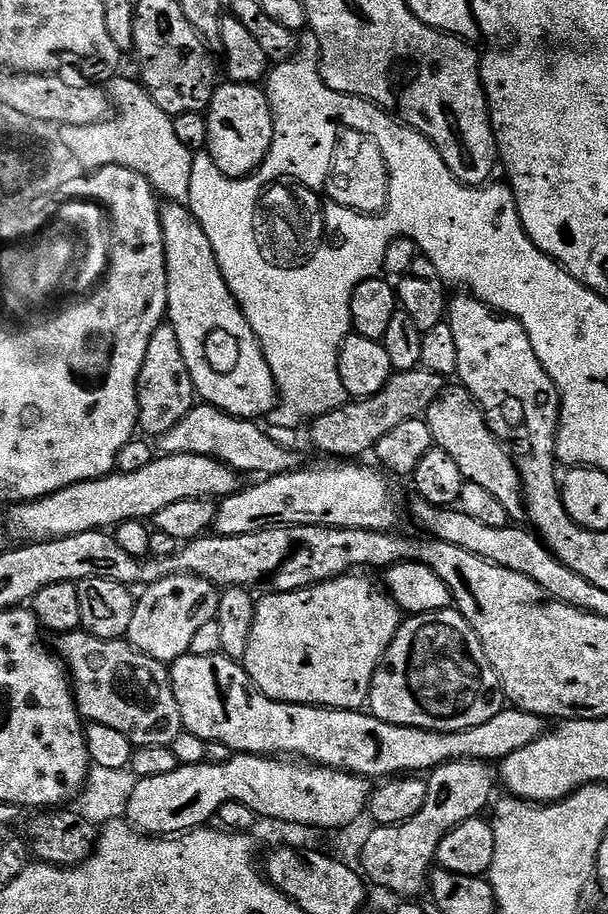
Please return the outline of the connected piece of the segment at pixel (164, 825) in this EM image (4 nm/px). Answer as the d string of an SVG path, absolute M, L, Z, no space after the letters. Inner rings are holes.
M234 754L230 757L230 759L226 762L222 762L221 764L209 764L207 762L202 764L181 764L170 774L158 774L157 776L151 776L145 780L137 779L136 785L134 786L134 792L128 802L126 819L137 832L149 838L172 838L177 834L191 832L194 828L207 825L209 821L215 817L218 806L222 806L226 802L242 802L242 806L250 806L250 810L254 810L257 817L263 819L265 816L268 820L281 820L284 824L301 824L304 828L333 828L333 830L339 830L354 822L354 820L359 816L365 815L368 806L368 798L371 796L372 790L373 785L369 783L365 777L355 776L353 772L340 772L336 768L321 768L314 764L301 762L296 758L273 758L271 756Z

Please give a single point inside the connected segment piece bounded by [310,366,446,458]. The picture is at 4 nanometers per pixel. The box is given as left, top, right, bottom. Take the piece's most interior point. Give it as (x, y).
(353, 430)

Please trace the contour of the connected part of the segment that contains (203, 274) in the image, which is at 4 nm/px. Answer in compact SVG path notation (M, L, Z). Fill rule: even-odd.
M165 203L160 210L160 221L168 275L166 320L174 326L174 334L178 334L178 346L182 350L182 358L186 358L186 366L190 370L190 378L196 387L197 397L203 403L210 404L226 415L236 416L240 420L255 421L260 418L256 416L267 417L278 403L274 374L266 362L254 330L250 330L250 322L246 322L234 294L230 294L226 278L222 278L222 270L218 270L214 246L210 246L206 230L202 230L192 211L184 204Z

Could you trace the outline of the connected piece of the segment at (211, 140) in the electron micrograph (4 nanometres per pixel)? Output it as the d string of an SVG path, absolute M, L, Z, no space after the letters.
M224 82L208 104L208 147L216 169L222 176L239 178L251 176L259 168L270 150L274 134L272 108L263 87L254 84L233 84Z

